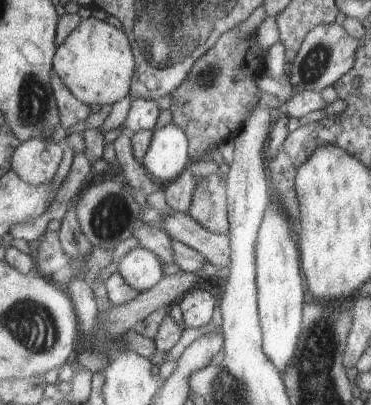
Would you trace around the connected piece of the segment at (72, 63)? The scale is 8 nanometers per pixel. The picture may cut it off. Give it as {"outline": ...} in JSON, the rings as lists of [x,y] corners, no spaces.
{"outline":[[[92,16],[82,20],[80,26],[57,48],[53,68],[69,92],[89,106],[111,106],[118,100],[123,100],[129,94],[133,70],[136,70],[127,34]]]}

